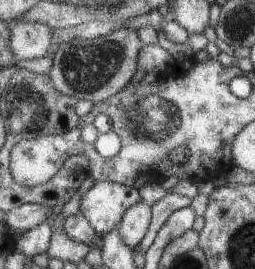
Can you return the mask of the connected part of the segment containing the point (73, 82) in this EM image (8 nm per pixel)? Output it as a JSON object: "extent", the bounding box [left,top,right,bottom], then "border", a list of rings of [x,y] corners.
{"extent":[48,26,145,102],"border":[[[122,26],[97,38],[74,38],[61,43],[53,54],[53,63],[48,74],[55,88],[77,100],[87,99],[93,102],[103,102],[123,90],[136,73],[139,53],[145,45],[136,32],[135,28]]]}

